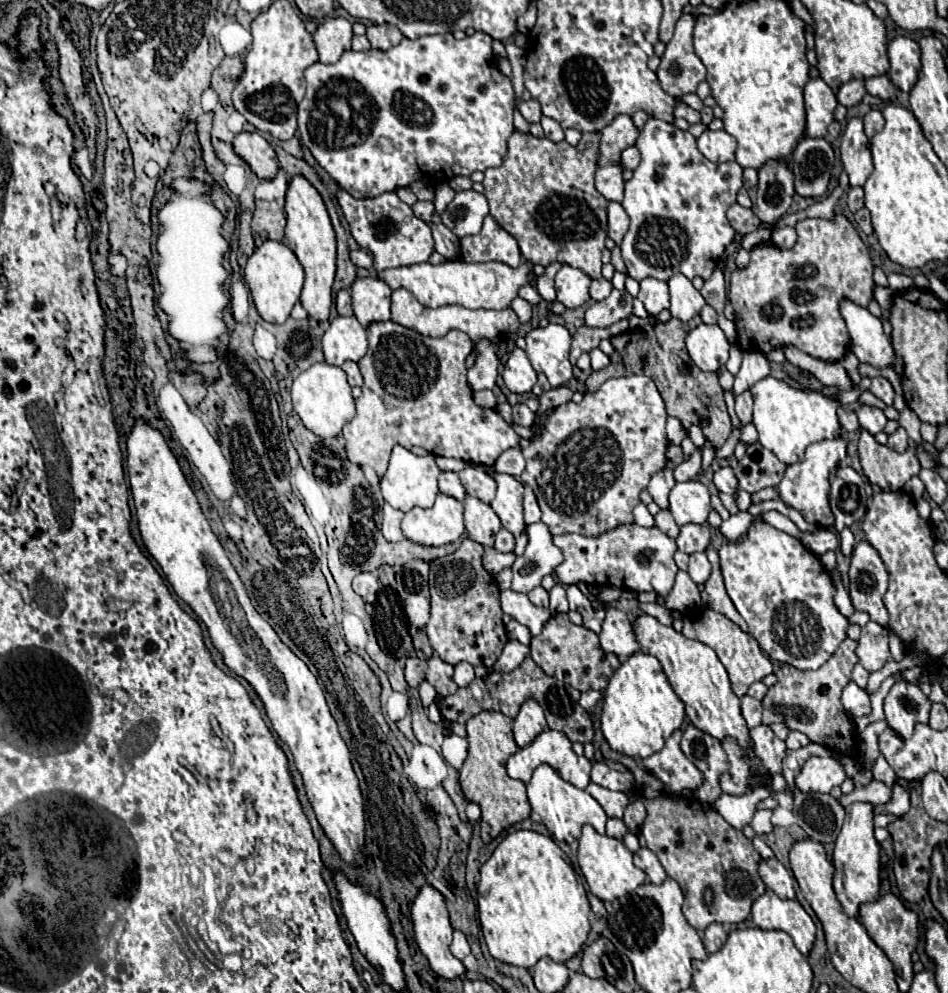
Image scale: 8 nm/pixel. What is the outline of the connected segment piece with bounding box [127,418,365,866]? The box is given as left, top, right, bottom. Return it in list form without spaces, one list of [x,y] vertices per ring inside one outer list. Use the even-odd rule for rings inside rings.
[[[145,418],[135,420],[131,434],[127,438],[127,476],[129,476],[129,484],[131,484],[133,502],[137,508],[139,530],[141,530],[141,536],[143,536],[143,542],[145,542],[149,554],[159,562],[169,584],[175,588],[177,596],[183,598],[195,610],[197,618],[207,626],[213,644],[223,654],[223,662],[237,676],[245,678],[255,688],[259,698],[265,702],[265,710],[267,710],[269,720],[273,722],[273,730],[289,746],[289,750],[295,758],[297,770],[303,776],[307,796],[309,796],[309,802],[315,810],[319,824],[323,826],[329,840],[335,844],[341,858],[345,862],[361,866],[365,860],[365,856],[361,852],[363,842],[365,842],[363,796],[361,796],[359,782],[357,782],[357,776],[351,766],[349,748],[343,742],[343,738],[339,736],[337,722],[333,720],[329,706],[325,702],[325,692],[319,686],[315,674],[307,668],[307,664],[301,658],[297,658],[289,646],[285,646],[281,642],[281,638],[271,628],[271,624],[265,622],[261,618],[261,614],[253,608],[243,582],[239,580],[233,564],[227,558],[225,548],[221,546],[219,538],[213,534],[213,530],[199,506],[199,500],[177,462],[177,456],[171,452],[163,434],[157,428],[153,428]]]

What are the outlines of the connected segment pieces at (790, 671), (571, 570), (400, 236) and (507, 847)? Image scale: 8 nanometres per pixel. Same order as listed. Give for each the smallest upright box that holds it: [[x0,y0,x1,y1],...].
[[763,638,859,756],[553,524,677,604],[339,192,433,272],[477,830,591,968]]

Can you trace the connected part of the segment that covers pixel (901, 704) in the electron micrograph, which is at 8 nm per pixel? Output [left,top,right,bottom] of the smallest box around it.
[885,682,931,738]

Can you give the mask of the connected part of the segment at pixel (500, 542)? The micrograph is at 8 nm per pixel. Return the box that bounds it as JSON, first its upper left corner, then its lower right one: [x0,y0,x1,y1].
[495,528,515,552]

